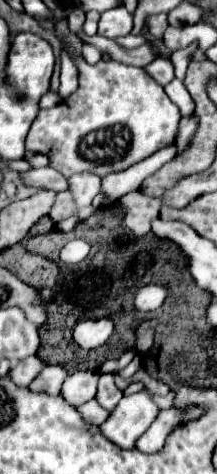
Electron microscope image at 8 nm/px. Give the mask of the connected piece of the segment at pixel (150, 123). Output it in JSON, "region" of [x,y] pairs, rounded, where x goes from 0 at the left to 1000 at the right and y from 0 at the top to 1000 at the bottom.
{"region":[[[300,42],[272,46],[263,63],[309,76],[309,97],[355,110],[346,139],[364,148],[364,186],[253,228],[180,236],[124,283],[115,312],[134,321],[217,325],[235,350],[300,371],[392,359],[484,371],[576,359],[806,300],[834,241],[742,177],[659,143],[567,131],[456,127],[429,139],[401,135],[373,122],[364,80],[309,63]]]}

